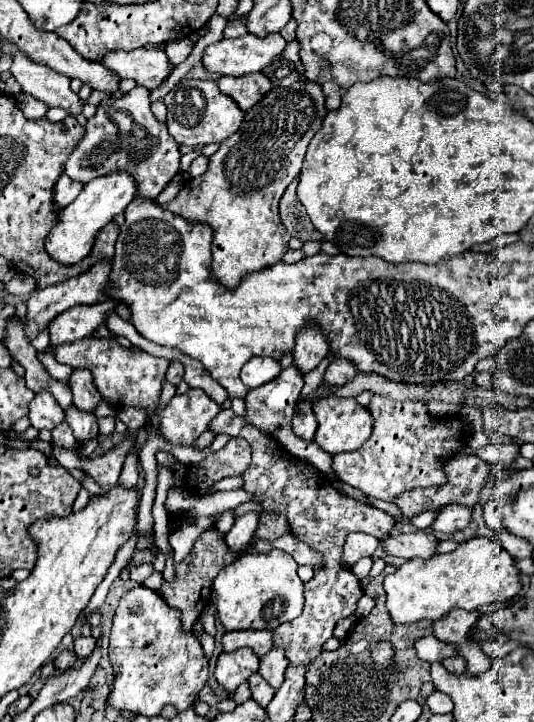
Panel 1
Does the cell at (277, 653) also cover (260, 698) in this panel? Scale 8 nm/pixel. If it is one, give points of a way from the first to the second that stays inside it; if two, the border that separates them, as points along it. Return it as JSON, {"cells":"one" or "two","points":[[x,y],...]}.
{"cells":"two","points":[[258,671],[259,674],[263,676],[263,678],[276,691]]}

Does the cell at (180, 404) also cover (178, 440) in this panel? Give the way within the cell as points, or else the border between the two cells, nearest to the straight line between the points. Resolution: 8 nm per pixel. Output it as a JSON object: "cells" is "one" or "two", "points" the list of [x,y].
{"cells":"one","points":[[172,422]]}

